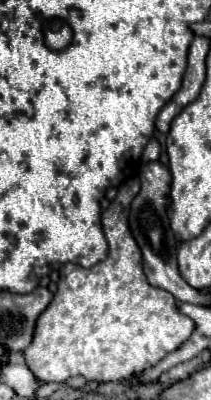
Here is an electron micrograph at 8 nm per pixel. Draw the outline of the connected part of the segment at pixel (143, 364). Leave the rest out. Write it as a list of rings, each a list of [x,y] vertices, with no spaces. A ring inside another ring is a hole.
[[[112,202],[110,208],[102,214],[102,224],[104,224],[104,234],[106,234],[106,240],[108,240],[108,256],[106,260],[94,264],[92,268],[80,268],[76,264],[64,264],[60,268],[60,280],[58,280],[58,290],[54,294],[54,300],[48,304],[48,308],[40,314],[38,322],[36,322],[36,332],[34,332],[34,340],[32,344],[24,350],[24,358],[26,358],[26,364],[28,368],[34,372],[34,376],[42,382],[42,384],[48,384],[48,382],[66,382],[68,378],[72,376],[84,376],[86,380],[98,380],[98,382],[110,382],[110,380],[124,380],[136,372],[142,372],[142,370],[148,370],[152,366],[156,366],[166,354],[174,352],[176,348],[180,348],[186,338],[190,338],[190,334],[194,332],[194,320],[186,314],[182,314],[178,310],[178,304],[176,304],[176,298],[162,290],[162,288],[156,288],[156,286],[150,286],[148,280],[146,280],[146,274],[142,270],[142,252],[140,252],[140,246],[134,242],[134,236],[130,234],[130,228],[128,228],[128,204],[120,204],[120,202]]]

